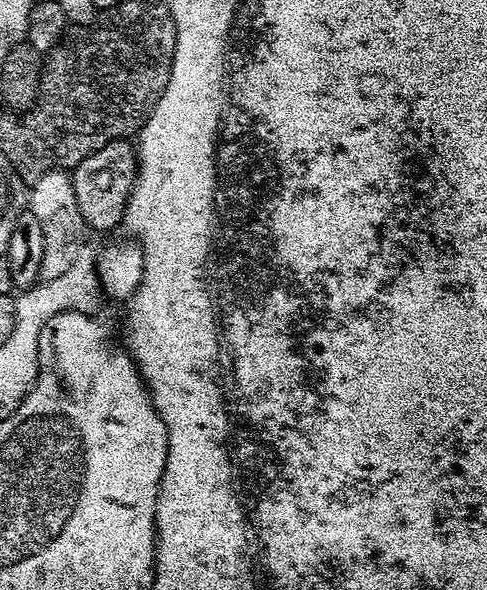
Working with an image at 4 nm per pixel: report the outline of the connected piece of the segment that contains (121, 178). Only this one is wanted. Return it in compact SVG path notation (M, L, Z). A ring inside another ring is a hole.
M130 139L112 141L72 168L70 180L76 193L76 205L80 205L80 217L84 217L91 232L110 231L122 223L137 177L138 152Z

